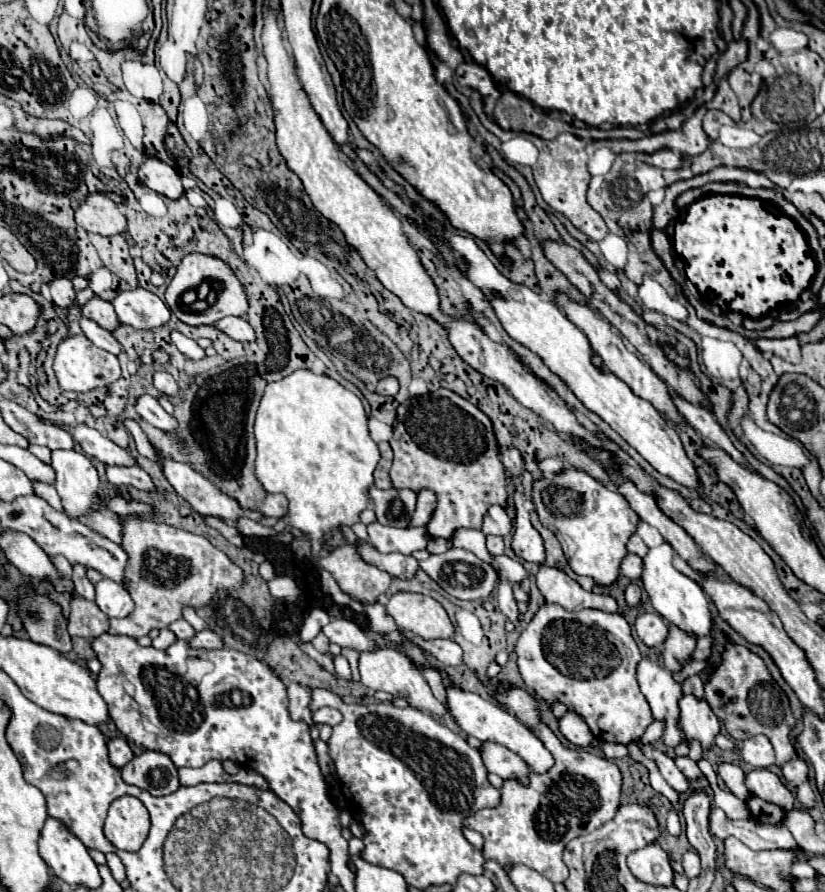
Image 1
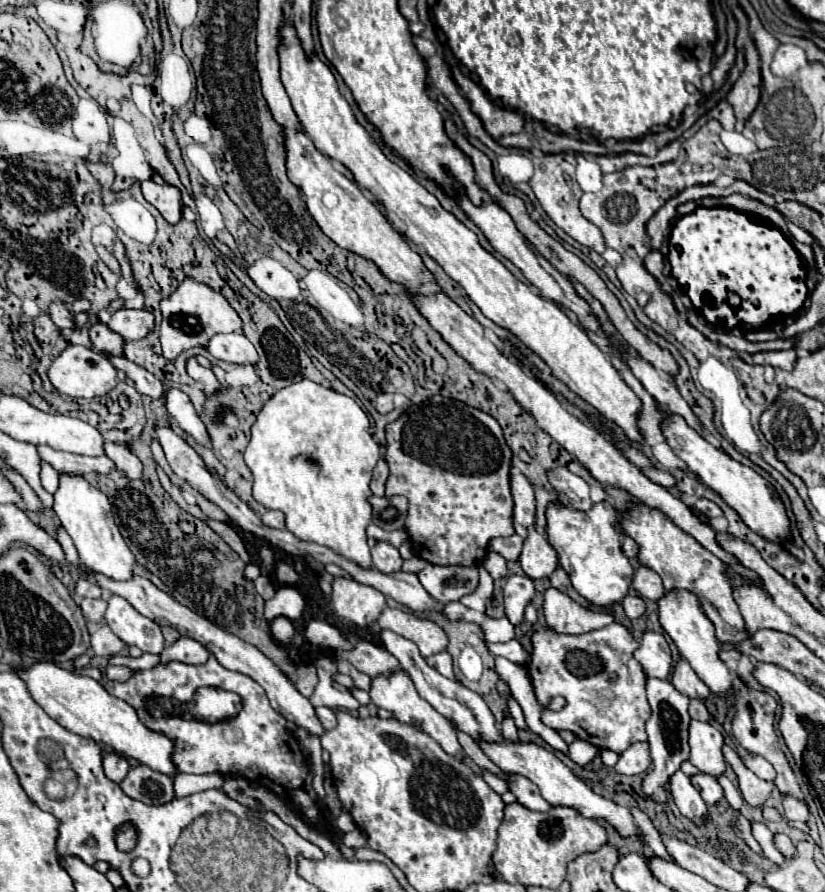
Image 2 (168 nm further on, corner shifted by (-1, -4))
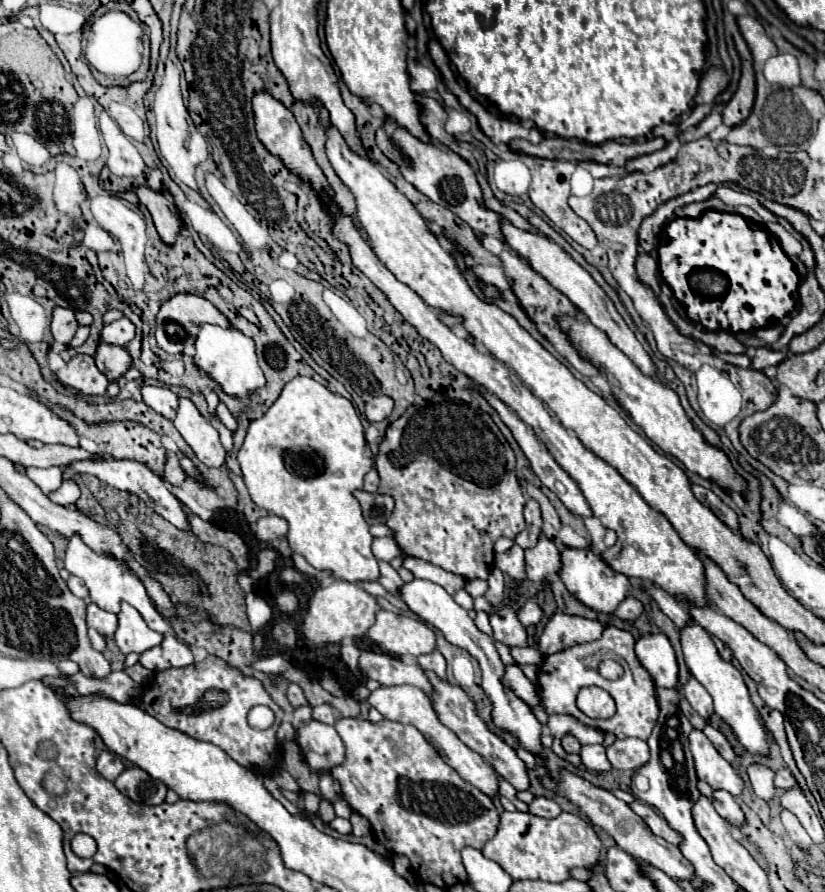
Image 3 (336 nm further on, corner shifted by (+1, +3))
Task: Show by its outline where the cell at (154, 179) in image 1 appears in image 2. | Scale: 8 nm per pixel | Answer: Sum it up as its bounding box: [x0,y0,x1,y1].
[142,178,182,224]

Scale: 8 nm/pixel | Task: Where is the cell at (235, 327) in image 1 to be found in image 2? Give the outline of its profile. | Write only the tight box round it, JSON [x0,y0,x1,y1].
[208,332,258,364]

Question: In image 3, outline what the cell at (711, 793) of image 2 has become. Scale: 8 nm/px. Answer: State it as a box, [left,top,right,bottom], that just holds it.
[714,791,744,827]

